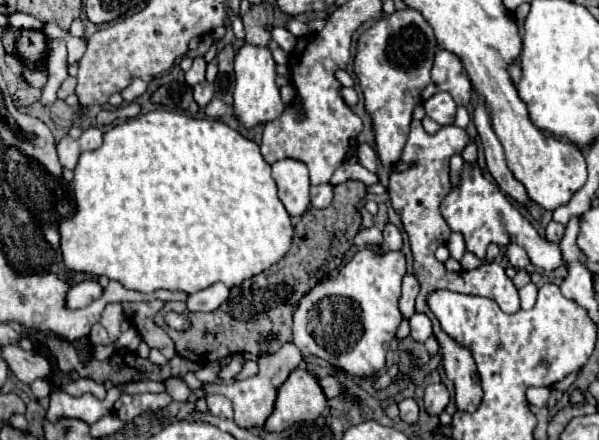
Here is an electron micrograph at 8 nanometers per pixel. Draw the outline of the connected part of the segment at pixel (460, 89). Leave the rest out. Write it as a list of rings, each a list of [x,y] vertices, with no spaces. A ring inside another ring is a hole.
[[[447,50],[435,52],[431,68],[431,84],[423,90],[423,100],[431,98],[437,90],[455,94],[457,104],[469,104],[471,100],[471,82],[467,74],[463,74],[463,64],[455,54]]]

